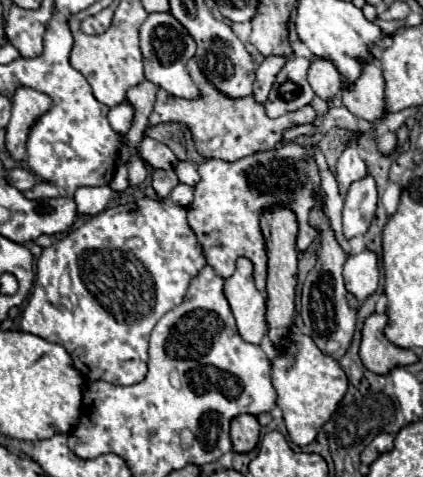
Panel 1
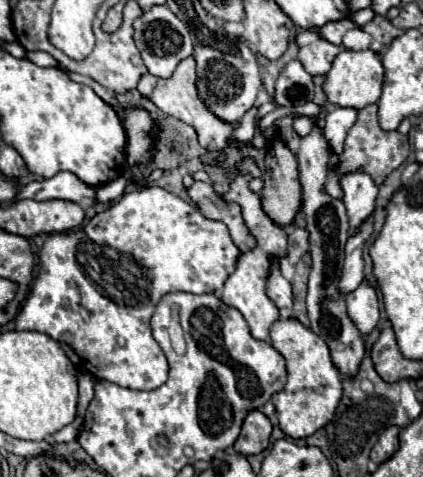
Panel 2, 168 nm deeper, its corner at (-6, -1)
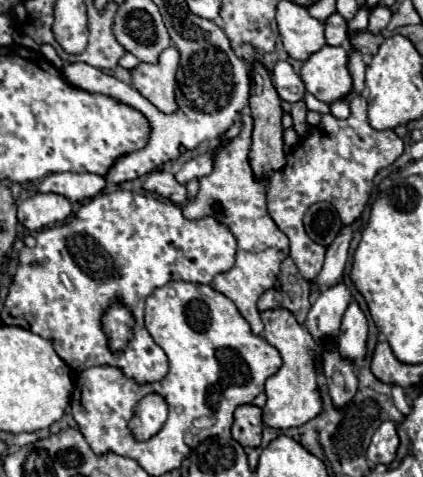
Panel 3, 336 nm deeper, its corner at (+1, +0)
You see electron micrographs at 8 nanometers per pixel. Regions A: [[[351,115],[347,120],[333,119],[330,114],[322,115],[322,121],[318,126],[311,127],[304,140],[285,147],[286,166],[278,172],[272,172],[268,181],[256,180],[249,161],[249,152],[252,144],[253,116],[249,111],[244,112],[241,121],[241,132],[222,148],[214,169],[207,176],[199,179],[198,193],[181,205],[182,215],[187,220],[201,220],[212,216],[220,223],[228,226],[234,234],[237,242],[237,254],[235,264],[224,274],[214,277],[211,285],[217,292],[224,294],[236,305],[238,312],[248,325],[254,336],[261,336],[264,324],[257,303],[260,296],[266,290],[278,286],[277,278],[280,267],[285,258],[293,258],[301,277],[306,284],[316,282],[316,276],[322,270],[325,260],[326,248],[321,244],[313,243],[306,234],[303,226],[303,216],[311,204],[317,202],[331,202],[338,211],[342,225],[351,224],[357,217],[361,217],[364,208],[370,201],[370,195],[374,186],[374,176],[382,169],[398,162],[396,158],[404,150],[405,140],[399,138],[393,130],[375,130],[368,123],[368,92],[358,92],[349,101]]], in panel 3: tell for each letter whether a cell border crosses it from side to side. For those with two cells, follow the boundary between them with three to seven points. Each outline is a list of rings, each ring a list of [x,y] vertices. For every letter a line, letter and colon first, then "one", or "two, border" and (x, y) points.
A: two, border (267, 181), (267, 213), (275, 225), (287, 237), (289, 256)

